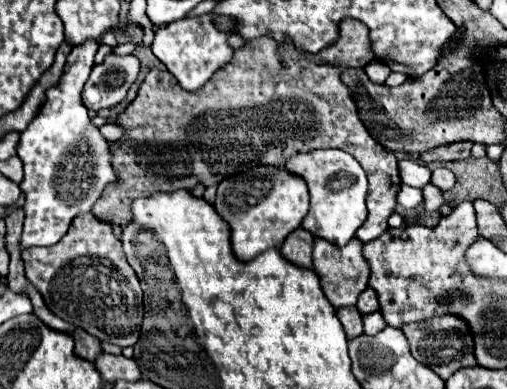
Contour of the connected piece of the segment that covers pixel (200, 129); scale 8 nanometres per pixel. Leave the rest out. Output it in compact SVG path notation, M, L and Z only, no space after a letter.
M343 18L339 22L337 42L329 44L317 56L303 56L301 52L295 52L291 44L279 46L273 44L271 38L259 38L249 42L245 48L235 50L233 60L197 92L179 88L176 78L170 72L155 74L155 70L149 70L137 98L127 106L123 114L119 114L117 120L117 124L127 130L121 142L111 144L111 156L119 180L111 184L107 192L103 192L101 200L91 212L101 220L109 220L113 224L113 232L121 236L123 228L133 222L131 202L135 198L147 198L157 192L175 192L185 188L193 190L197 184L213 186L225 180L241 164L271 164L275 168L285 168L287 160L295 154L307 154L317 148L339 148L351 154L363 166L369 180L369 192L365 200L369 214L363 222L363 228L355 232L355 238L369 242L375 236L381 236L387 230L387 218L396 212L396 196L401 188L397 158L393 152L387 152L371 138L357 114L357 104L349 88L345 88L345 84L339 80L345 68L363 68L371 60L373 52L369 28L355 18Z

